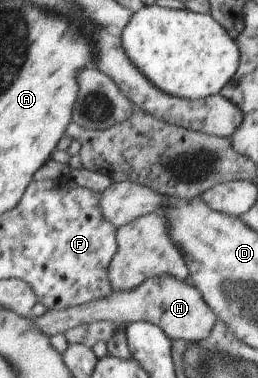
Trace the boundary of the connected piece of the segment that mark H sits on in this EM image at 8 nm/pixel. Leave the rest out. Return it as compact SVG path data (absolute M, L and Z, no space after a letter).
M169 274L149 278L135 290L115 291L106 298L101 298L84 306L70 307L64 310L49 310L41 317L34 317L34 322L47 334L65 334L77 327L92 326L96 322L109 321L114 325L125 325L131 322L151 322L165 331L171 339L185 339L197 342L207 338L215 323L217 315L206 302L199 289L190 281L178 280Z

